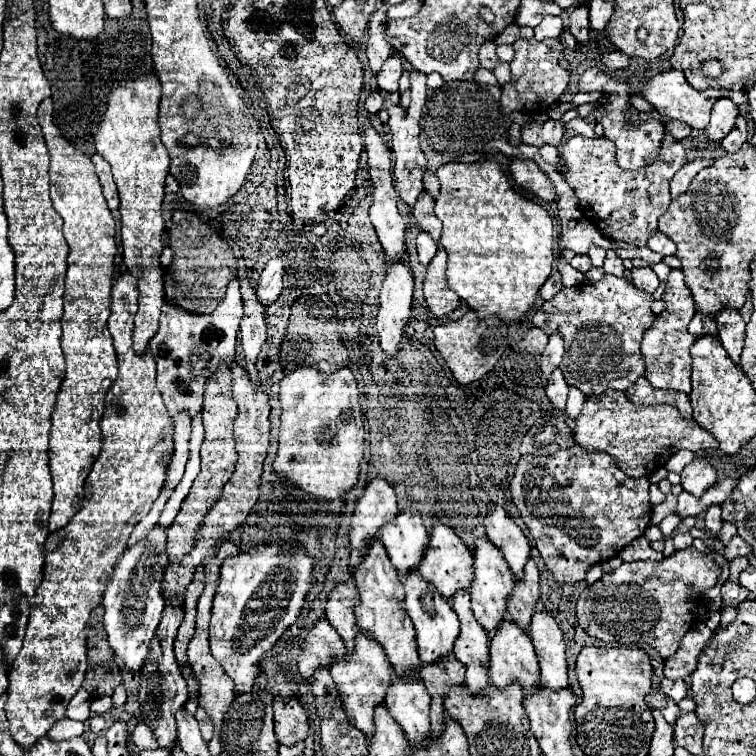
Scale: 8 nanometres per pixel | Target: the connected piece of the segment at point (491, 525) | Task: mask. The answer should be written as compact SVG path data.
M493 506L483 524L487 528L487 538L501 550L515 580L521 580L523 568L531 556L529 540L525 538L521 528L513 522L513 518L507 516L501 506Z

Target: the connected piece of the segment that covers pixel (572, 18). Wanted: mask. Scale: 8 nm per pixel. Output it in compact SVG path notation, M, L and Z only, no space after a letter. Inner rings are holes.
M587 6L573 8L569 12L569 30L577 40L577 50L591 42L591 38L589 38L589 16L587 14L589 14Z

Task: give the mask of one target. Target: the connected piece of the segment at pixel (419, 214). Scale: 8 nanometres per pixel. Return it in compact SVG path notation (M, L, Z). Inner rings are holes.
M421 192L419 198L417 198L417 204L413 206L413 216L415 216L419 228L423 232L427 232L435 242L439 242L439 238L441 238L441 220L435 216L433 204L435 204L435 200L427 192Z

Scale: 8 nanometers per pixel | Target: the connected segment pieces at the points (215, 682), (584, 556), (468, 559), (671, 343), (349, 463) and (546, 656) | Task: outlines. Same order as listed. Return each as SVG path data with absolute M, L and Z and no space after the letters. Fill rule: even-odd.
M205 586L203 594L199 596L199 602L197 602L197 630L195 630L193 640L189 642L187 658L189 658L189 664L191 664L193 672L197 672L197 678L201 680L199 706L205 708L205 712L211 716L211 720L213 720L213 724L215 724L215 738L217 738L217 732L221 730L221 724L223 724L223 716L225 716L229 704L231 704L233 698L235 698L235 688L233 688L233 680L229 680L229 676L225 676L223 668L213 660L213 656L211 656L211 652L209 652L209 642L207 642L207 634L209 634L209 632L207 632L207 630L209 630L213 596L215 596L215 588L211 588L211 586Z
M575 444L553 456L521 456L509 490L523 522L535 538L535 546L545 566L553 572L559 584L575 584L585 580L589 566L617 556L629 542L645 534L651 520L649 486L649 478L629 478L619 470L609 454L587 452Z
M433 520L433 522L435 522L433 524L433 538L431 538L429 548L425 552L425 558L419 566L419 574L423 576L423 580L433 584L437 588L437 592L441 592L441 596L445 596L449 600L453 594L471 588L473 556L471 556L469 548L461 542L461 538L449 526L443 526L441 520Z
M671 270L667 290L663 294L665 310L657 316L653 326L645 332L641 340L641 356L645 360L645 378L651 382L653 388L665 388L665 390L679 390L689 394L691 392L691 356L689 348L693 344L693 336L687 332L687 324L691 322L695 314L695 304L691 298L689 288L685 286L683 272Z
M301 366L287 372L281 380L281 428L279 428L279 450L273 468L287 482L293 482L313 497L335 500L349 492L359 480L359 464L363 462L365 446L365 424L361 414L361 390L349 368L339 368L329 376L323 376L313 366Z
M543 608L535 610L529 636L533 640L535 654L541 666L541 686L551 690L569 688L563 632L559 630L553 616Z

